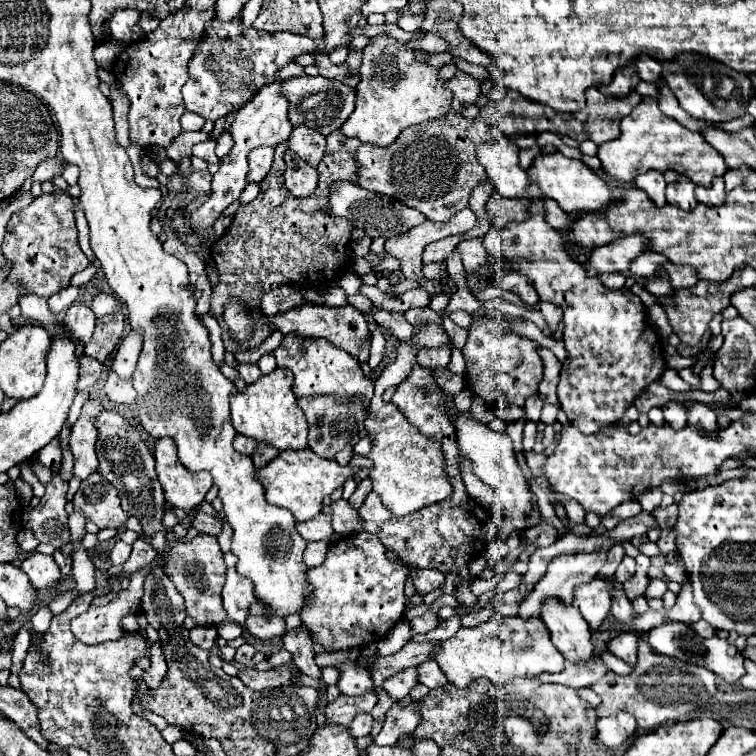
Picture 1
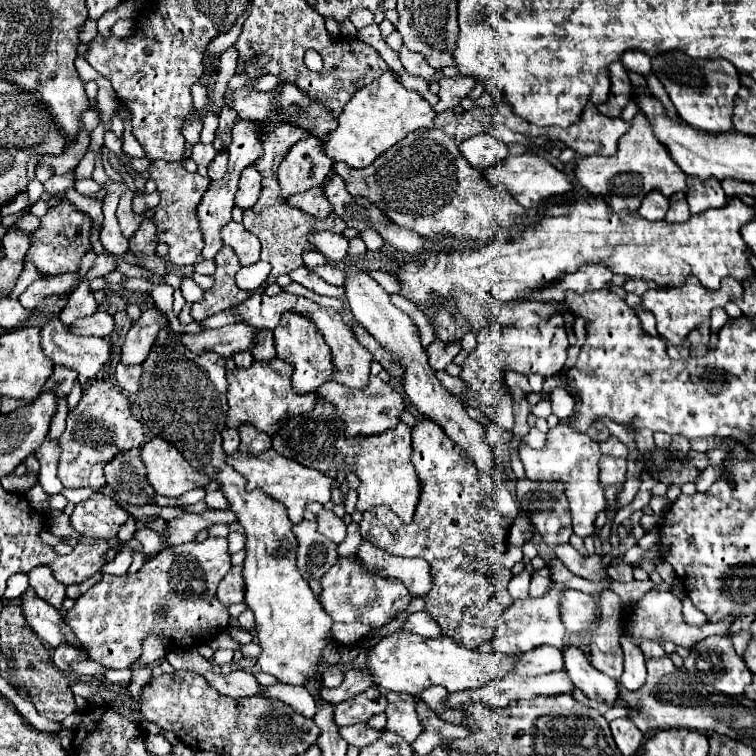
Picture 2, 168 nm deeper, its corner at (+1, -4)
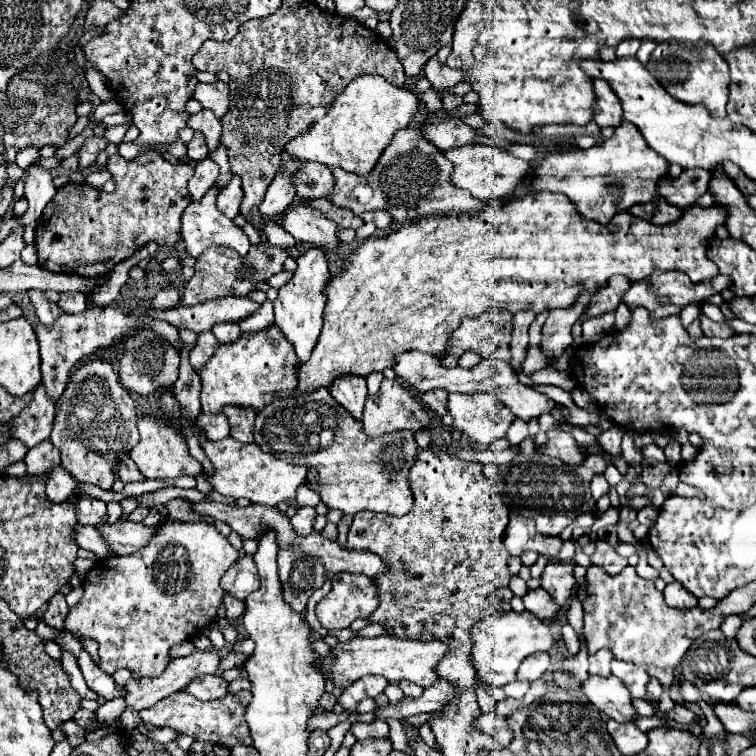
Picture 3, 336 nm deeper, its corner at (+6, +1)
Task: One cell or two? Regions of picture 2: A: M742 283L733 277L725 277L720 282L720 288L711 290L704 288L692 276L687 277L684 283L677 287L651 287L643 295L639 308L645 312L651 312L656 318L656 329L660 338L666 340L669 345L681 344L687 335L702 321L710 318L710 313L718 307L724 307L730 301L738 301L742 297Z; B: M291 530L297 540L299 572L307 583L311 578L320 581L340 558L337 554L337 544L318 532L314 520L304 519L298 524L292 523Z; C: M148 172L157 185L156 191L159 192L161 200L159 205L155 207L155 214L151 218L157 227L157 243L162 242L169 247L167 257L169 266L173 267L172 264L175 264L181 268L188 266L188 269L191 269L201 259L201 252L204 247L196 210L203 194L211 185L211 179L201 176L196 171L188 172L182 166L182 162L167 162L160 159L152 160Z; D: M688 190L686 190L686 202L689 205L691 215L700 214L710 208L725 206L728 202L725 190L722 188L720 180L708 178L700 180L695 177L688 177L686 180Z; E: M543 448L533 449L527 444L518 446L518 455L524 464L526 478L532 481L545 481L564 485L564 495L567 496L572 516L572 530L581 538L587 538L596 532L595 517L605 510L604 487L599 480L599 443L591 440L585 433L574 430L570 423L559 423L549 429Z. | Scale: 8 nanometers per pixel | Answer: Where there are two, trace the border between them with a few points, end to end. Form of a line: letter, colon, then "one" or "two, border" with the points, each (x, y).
A: one
B: one
C: one
D: one
E: one

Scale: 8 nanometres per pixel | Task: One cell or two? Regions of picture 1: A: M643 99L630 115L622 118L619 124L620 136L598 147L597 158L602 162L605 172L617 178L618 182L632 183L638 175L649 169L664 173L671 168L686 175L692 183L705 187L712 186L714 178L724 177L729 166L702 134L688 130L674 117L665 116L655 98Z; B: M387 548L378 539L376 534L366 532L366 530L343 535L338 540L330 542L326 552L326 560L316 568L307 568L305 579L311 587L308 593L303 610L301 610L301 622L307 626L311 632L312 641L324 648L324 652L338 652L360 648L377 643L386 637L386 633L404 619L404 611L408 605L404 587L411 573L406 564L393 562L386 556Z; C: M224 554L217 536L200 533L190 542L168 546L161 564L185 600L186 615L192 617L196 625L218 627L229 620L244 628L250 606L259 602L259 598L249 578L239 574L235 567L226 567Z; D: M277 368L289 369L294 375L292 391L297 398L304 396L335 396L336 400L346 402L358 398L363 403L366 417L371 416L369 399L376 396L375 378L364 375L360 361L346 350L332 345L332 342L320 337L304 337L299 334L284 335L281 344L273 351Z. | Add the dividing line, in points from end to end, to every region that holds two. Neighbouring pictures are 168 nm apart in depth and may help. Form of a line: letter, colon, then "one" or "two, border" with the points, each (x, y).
A: one
B: one
C: two, border (227, 568), (220, 597), (223, 610), (228, 619)
D: one

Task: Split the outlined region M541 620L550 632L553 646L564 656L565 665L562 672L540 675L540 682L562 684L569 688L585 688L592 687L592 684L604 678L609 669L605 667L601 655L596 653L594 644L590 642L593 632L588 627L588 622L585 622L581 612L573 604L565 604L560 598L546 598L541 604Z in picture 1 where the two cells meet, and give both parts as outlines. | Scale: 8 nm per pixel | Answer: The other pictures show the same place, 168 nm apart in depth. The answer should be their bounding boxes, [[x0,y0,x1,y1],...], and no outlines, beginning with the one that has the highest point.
[[541,598,596,663],[539,653,608,688]]

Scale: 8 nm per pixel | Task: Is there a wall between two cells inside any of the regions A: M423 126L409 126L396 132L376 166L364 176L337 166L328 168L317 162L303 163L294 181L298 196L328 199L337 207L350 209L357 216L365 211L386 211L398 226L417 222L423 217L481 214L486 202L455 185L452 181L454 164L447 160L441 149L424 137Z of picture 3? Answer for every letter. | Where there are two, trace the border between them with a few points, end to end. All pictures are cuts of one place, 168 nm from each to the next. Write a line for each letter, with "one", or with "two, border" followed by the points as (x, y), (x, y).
A: two, border (331, 168), (334, 186), (330, 199)

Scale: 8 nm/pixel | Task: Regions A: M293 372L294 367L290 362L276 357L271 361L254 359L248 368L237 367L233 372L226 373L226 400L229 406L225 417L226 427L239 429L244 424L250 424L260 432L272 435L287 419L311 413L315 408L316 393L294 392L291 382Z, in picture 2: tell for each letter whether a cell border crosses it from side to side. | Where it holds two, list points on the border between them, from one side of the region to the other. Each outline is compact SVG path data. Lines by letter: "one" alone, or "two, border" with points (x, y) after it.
A: one

